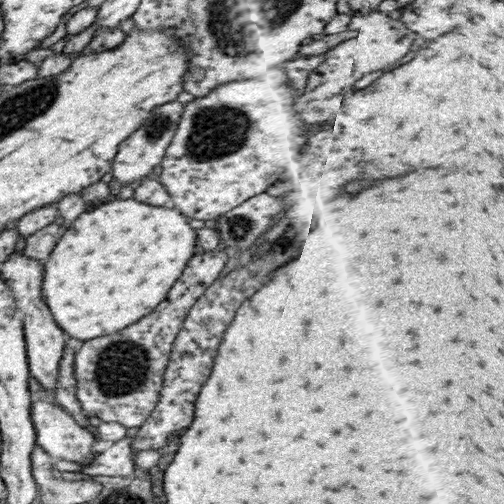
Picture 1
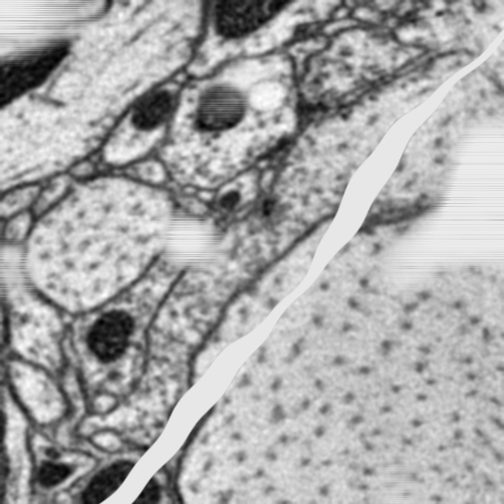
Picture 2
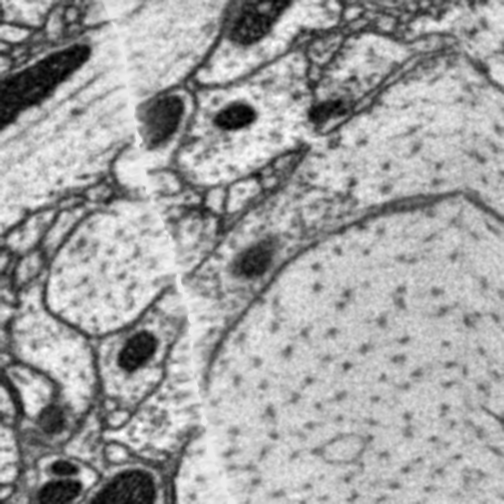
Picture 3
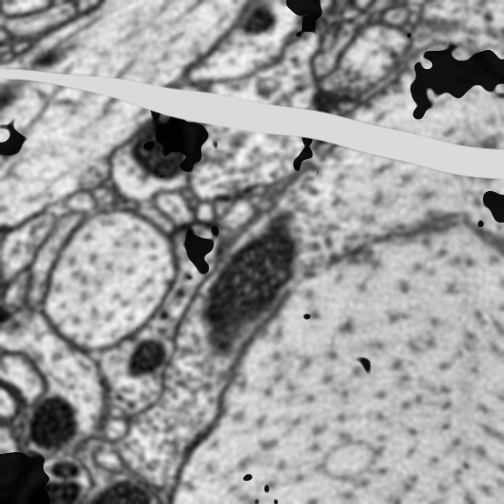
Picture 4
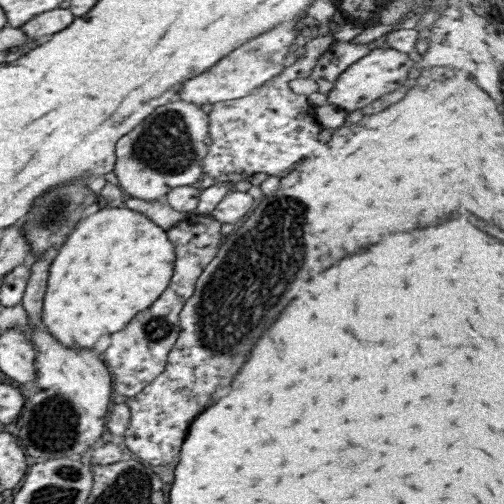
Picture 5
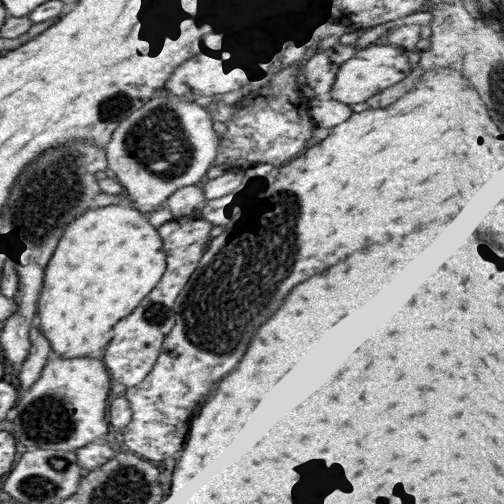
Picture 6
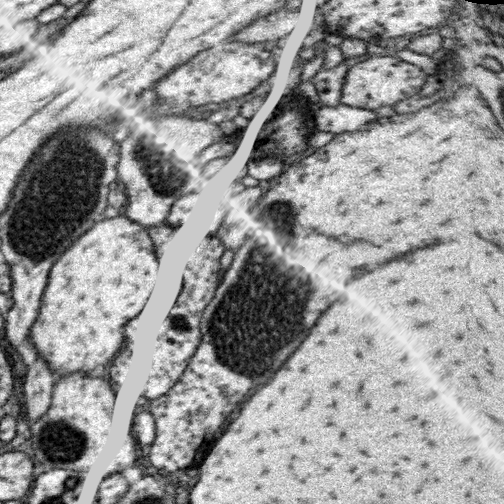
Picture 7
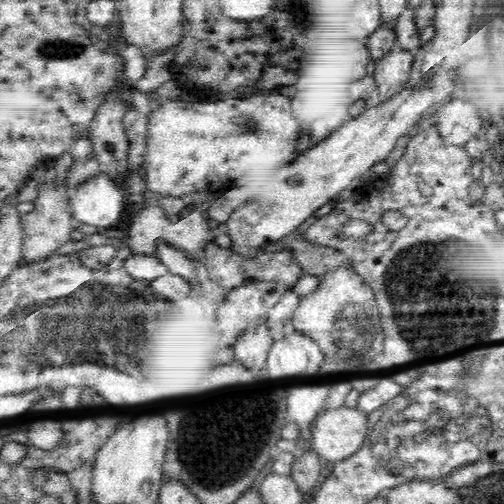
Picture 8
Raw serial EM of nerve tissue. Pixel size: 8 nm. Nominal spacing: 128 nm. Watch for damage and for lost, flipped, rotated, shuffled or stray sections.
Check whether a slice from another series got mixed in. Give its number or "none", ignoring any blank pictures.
8

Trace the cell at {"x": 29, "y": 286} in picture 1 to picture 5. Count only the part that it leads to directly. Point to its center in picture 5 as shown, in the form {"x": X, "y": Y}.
{"x": 65, "y": 419}

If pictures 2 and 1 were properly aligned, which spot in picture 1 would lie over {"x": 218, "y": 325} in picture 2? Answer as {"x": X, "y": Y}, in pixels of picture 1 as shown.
{"x": 226, "y": 353}

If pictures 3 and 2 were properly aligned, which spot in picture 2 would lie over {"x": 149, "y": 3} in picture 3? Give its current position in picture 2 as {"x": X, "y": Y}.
{"x": 143, "y": 2}

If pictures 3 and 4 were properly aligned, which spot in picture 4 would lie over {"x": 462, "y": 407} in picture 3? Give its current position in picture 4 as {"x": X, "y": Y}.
{"x": 462, "y": 422}

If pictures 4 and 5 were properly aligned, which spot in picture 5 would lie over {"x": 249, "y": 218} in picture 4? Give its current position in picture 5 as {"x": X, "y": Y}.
{"x": 250, "y": 207}

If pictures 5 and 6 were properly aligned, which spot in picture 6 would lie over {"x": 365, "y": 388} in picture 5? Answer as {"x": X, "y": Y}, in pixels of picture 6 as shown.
{"x": 373, "y": 398}

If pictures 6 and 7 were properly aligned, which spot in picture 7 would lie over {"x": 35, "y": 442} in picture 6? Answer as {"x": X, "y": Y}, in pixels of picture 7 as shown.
{"x": 48, "y": 459}

